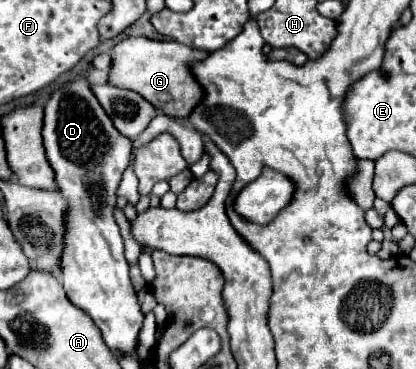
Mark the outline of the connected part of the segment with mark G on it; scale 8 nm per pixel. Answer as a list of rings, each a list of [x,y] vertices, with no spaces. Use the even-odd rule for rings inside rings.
[[[126,36],[112,48],[112,66],[108,82],[146,98],[154,108],[172,118],[186,118],[202,98],[202,88],[190,72],[190,64],[206,58],[202,50],[190,50],[174,40],[150,40],[144,36]]]

